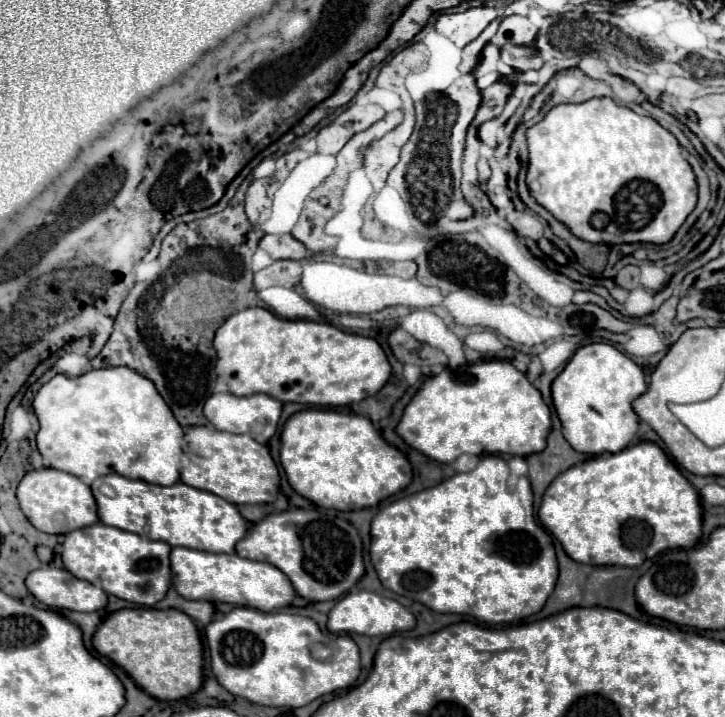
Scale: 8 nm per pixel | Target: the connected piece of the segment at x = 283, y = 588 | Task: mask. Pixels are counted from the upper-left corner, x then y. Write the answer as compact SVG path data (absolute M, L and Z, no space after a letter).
M173 548L169 558L173 586L185 600L227 602L257 608L261 612L273 612L289 606L295 598L289 578L279 568L273 568L273 564L247 560L237 554L211 554L191 548Z

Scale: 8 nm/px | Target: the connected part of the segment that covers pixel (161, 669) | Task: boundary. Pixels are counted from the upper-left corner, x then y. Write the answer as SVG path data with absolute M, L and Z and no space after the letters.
M123 608L109 614L93 634L93 648L121 666L135 684L157 700L195 694L203 682L203 646L193 620L181 610Z

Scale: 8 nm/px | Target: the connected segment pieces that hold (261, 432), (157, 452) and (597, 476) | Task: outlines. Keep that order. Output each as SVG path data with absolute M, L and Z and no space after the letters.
M213 394L207 398L203 412L205 412L207 420L217 430L233 432L233 434L249 434L259 444L267 444L269 438L277 430L281 408L283 408L283 404L279 400L267 396L267 394L253 394L253 396L243 396L243 398L233 396L233 394Z
M101 368L75 378L57 374L41 386L33 400L33 410L41 426L37 432L37 448L44 467L57 468L89 480L111 472L161 486L169 486L179 480L179 466L185 454L183 428L173 418L173 412L159 396L155 384L131 368Z
M637 442L621 452L575 464L559 474L545 490L539 520L561 542L571 560L595 566L641 566L641 562L663 550L691 548L701 536L699 494L655 442Z

